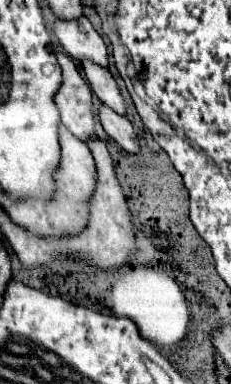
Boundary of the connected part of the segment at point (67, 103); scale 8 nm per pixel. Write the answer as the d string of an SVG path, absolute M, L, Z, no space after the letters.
M55 51L57 63L63 71L63 83L55 93L55 103L61 115L61 123L81 141L93 135L93 109L91 109L91 89L81 77L73 59L67 53Z

